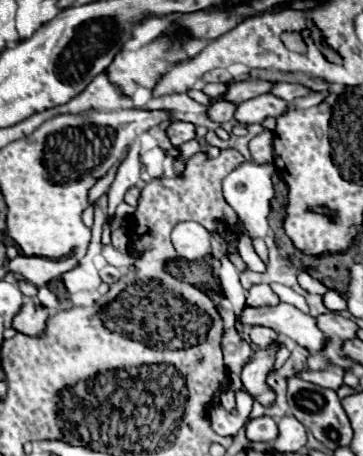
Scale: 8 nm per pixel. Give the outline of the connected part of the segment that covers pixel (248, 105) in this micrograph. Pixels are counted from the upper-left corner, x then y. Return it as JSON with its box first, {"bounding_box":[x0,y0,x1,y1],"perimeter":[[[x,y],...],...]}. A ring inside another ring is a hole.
{"bounding_box":[234,93,288,125],"perimeter":[[[264,93],[260,97],[254,97],[254,99],[240,103],[236,107],[234,119],[240,125],[254,125],[254,123],[262,123],[266,117],[282,115],[286,111],[286,107],[288,107],[286,101],[274,97],[272,93]]]}

